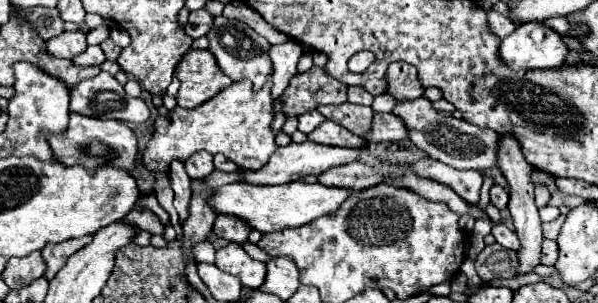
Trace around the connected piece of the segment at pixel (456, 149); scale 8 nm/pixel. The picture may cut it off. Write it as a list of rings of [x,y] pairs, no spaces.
[[[425,96],[411,100],[411,102],[399,102],[395,106],[393,114],[401,116],[405,120],[411,142],[419,150],[427,152],[431,158],[441,160],[441,162],[451,164],[453,168],[461,168],[461,170],[487,170],[487,168],[497,166],[497,148],[499,148],[501,136],[495,130],[479,128],[465,120],[457,120],[451,114],[437,112],[431,108],[431,102]]]

